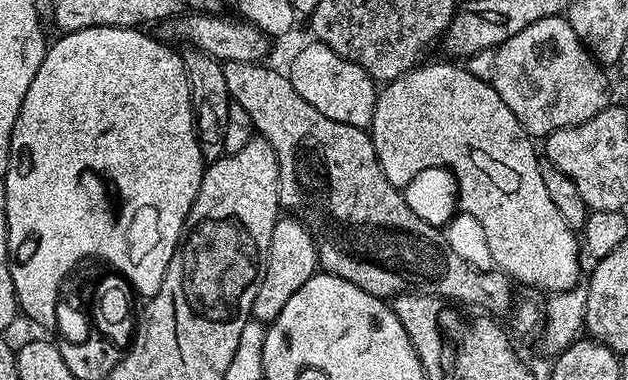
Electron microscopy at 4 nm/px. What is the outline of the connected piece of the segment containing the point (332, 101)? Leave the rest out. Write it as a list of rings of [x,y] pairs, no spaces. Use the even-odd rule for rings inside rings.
[[[310,41],[294,55],[288,74],[292,81],[292,89],[312,105],[312,109],[320,109],[324,117],[332,117],[332,121],[340,121],[344,125],[369,128],[373,121],[374,106],[377,104],[379,92],[376,81],[360,65],[340,57],[328,45]]]

